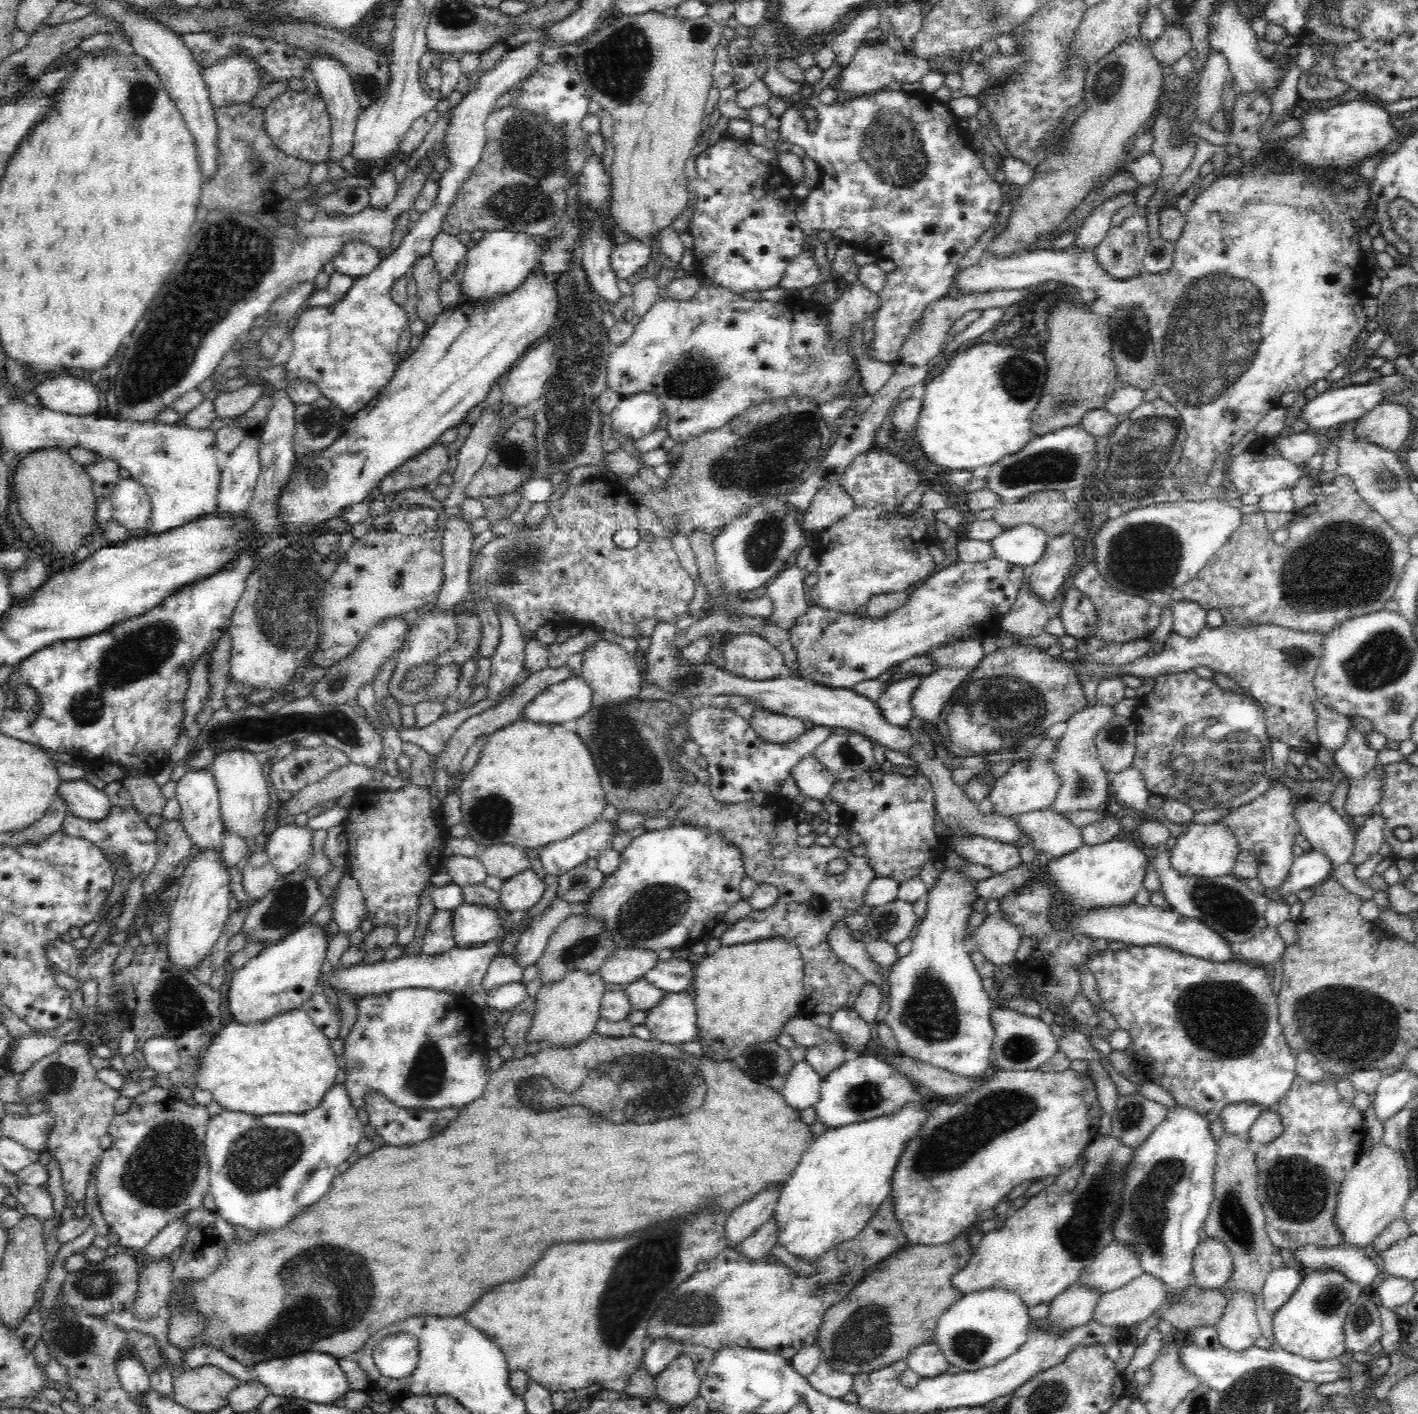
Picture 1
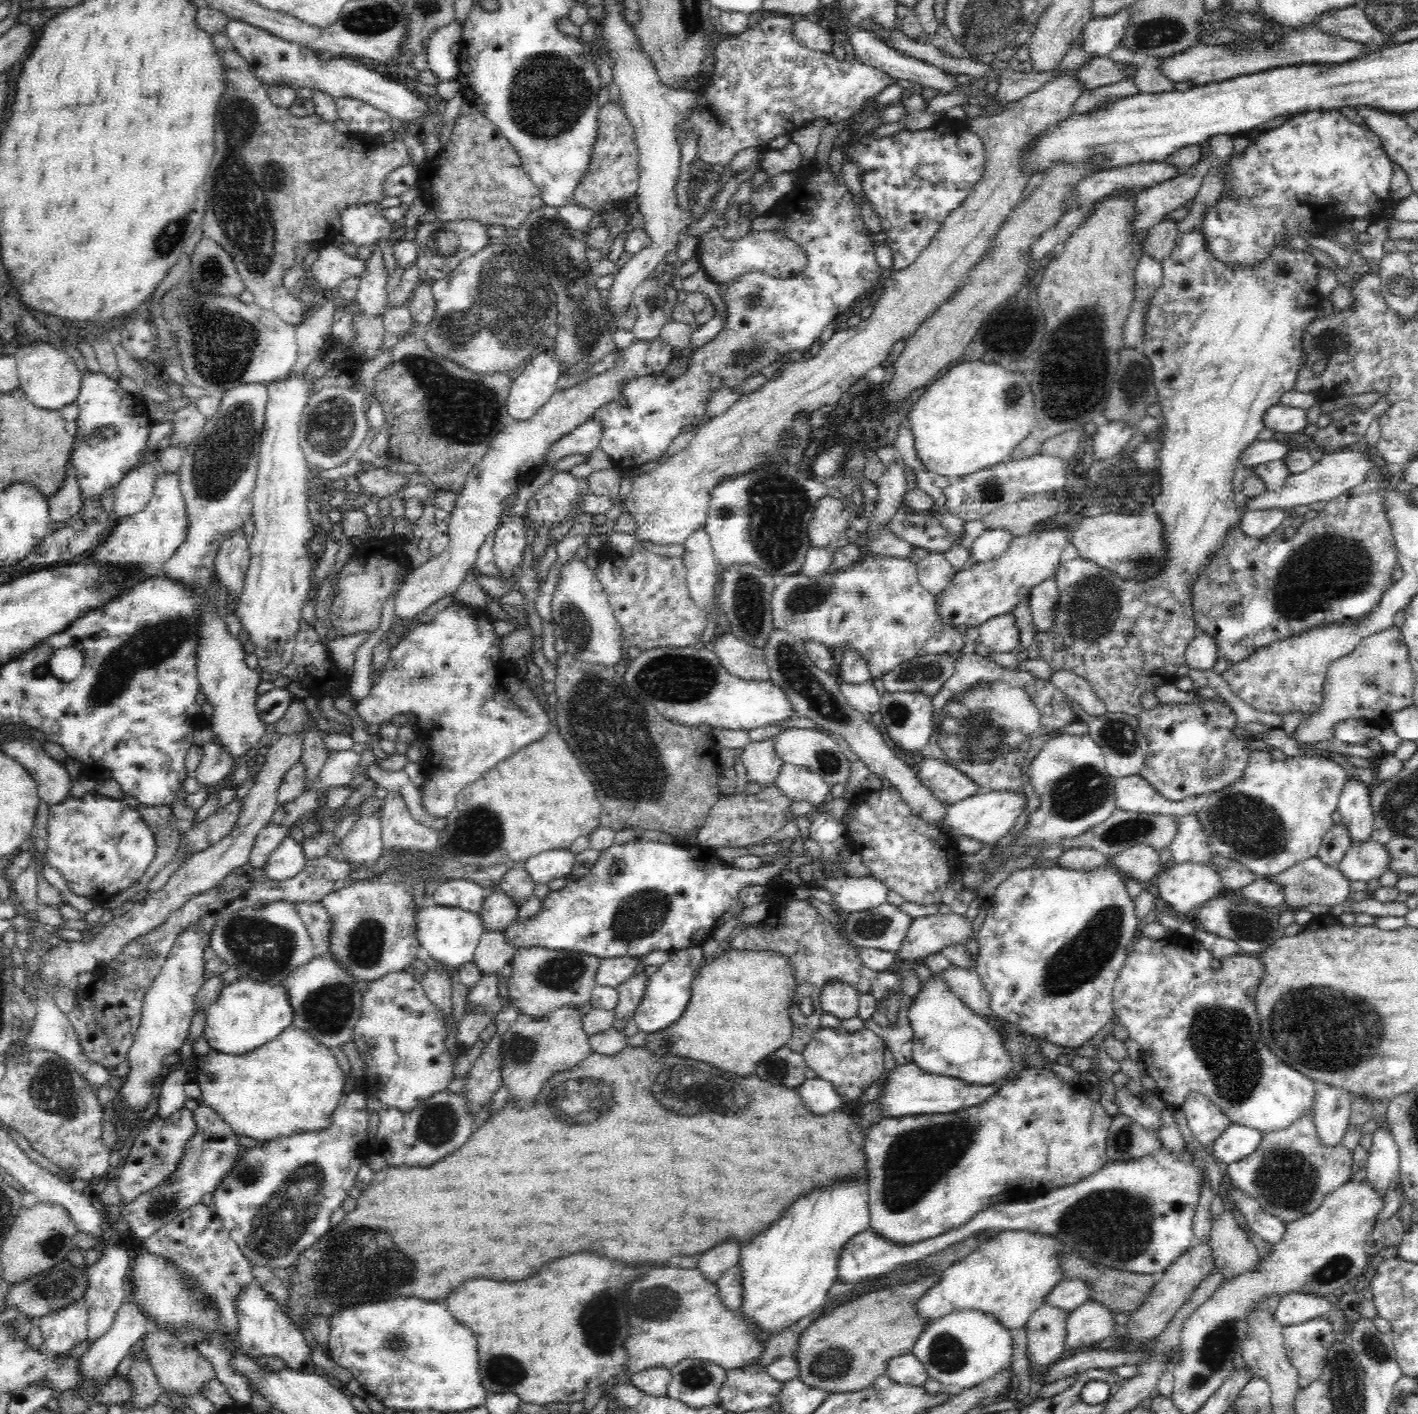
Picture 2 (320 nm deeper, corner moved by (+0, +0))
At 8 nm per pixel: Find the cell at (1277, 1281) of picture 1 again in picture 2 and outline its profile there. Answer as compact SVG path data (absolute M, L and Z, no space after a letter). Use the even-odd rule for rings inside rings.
M1290 1294L1280 1298L1276 1319L1286 1328L1326 1316L1333 1308L1334 1305L1327 1298L1310 1294Z

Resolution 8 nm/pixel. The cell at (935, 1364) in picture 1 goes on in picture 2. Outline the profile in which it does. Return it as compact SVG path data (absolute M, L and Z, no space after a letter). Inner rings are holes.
M911 1353L888 1360L884 1375L898 1384L912 1385L912 1387L922 1387L928 1378L927 1370L923 1368L923 1364Z

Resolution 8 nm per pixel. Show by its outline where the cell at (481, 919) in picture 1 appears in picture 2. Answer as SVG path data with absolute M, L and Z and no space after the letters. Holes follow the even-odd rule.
M427 903L416 916L416 937L420 947L424 948L434 960L457 969L460 964L473 960L484 927L478 913L461 908L450 908Z

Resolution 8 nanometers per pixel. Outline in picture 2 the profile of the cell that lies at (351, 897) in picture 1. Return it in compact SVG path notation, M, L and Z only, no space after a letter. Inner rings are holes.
M383 808L362 814L342 838L341 846L348 863L373 864L382 853L381 818Z

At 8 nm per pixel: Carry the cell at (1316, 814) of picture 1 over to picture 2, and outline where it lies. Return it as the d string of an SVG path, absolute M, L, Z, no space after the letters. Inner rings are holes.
M1364 841L1364 844L1352 844L1340 861L1339 870L1348 881L1369 883L1380 878L1388 870L1392 858L1388 852L1374 841Z

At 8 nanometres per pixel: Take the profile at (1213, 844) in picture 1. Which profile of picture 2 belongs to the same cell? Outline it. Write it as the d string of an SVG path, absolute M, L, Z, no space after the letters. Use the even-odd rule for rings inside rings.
M1182 861L1182 864L1174 864L1174 868L1166 870L1158 878L1158 891L1169 908L1181 914L1181 919L1190 920L1206 901L1223 893L1219 874L1214 868L1213 862L1212 864L1204 864L1194 863L1194 861Z

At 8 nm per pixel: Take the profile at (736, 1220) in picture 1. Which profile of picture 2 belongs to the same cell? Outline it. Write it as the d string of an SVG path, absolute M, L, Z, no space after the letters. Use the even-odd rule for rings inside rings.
M728 1240L726 1244L720 1244L704 1254L698 1256L698 1268L700 1273L712 1282L716 1282L725 1270L738 1265L740 1246L736 1240Z

